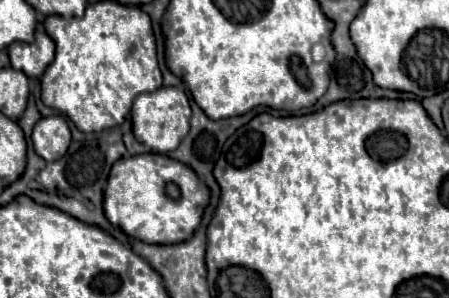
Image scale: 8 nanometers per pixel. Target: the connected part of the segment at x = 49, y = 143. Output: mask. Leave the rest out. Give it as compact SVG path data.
M46 116L40 118L32 132L32 144L38 156L46 162L54 162L62 158L70 146L70 128L62 116Z

